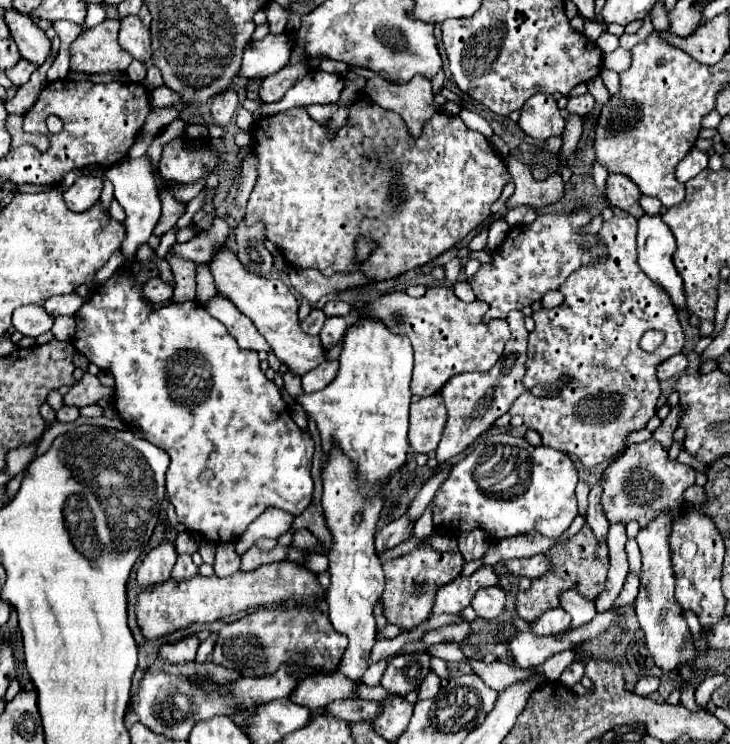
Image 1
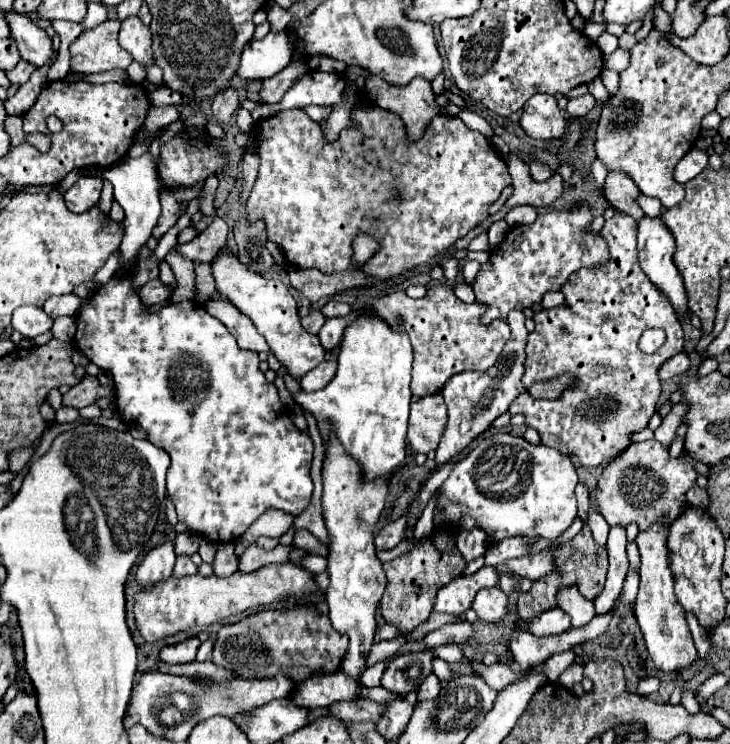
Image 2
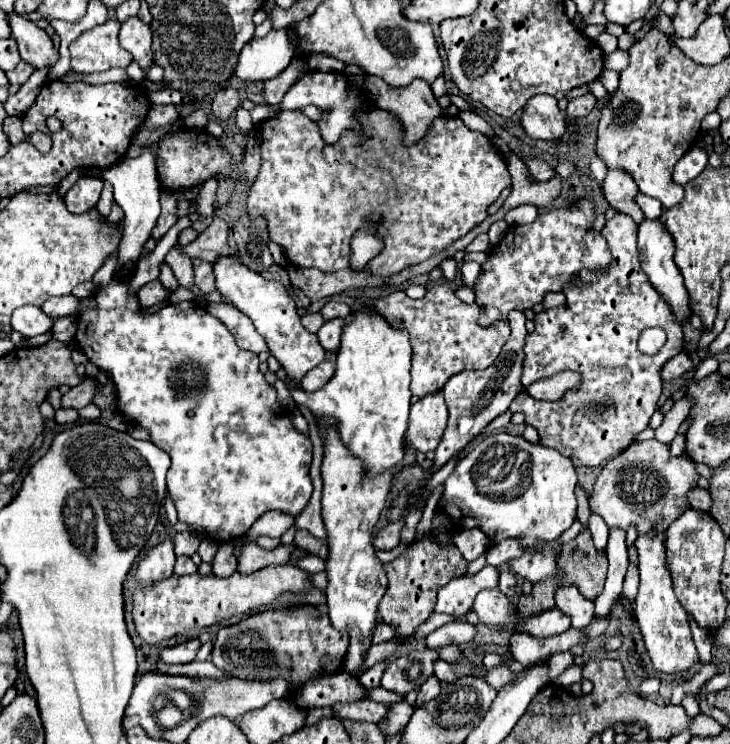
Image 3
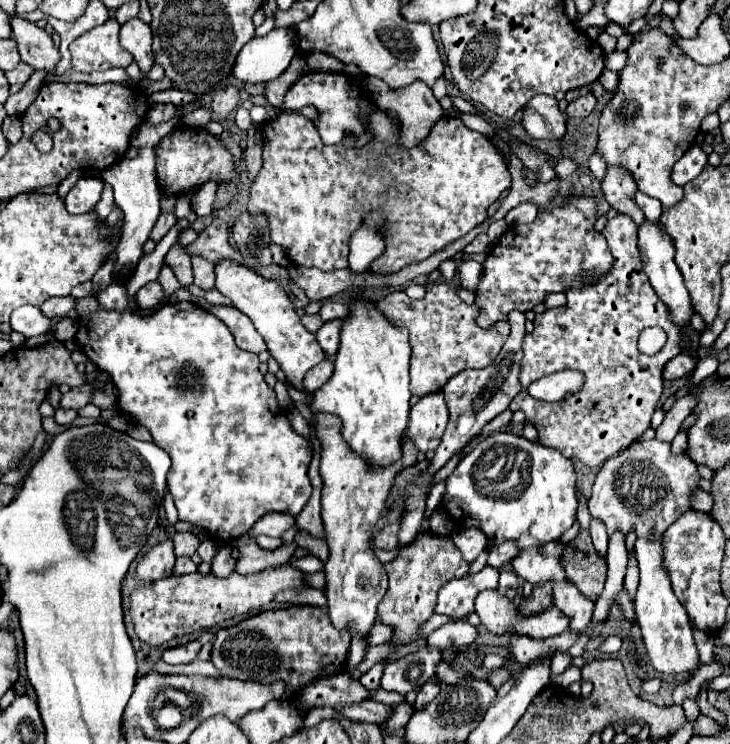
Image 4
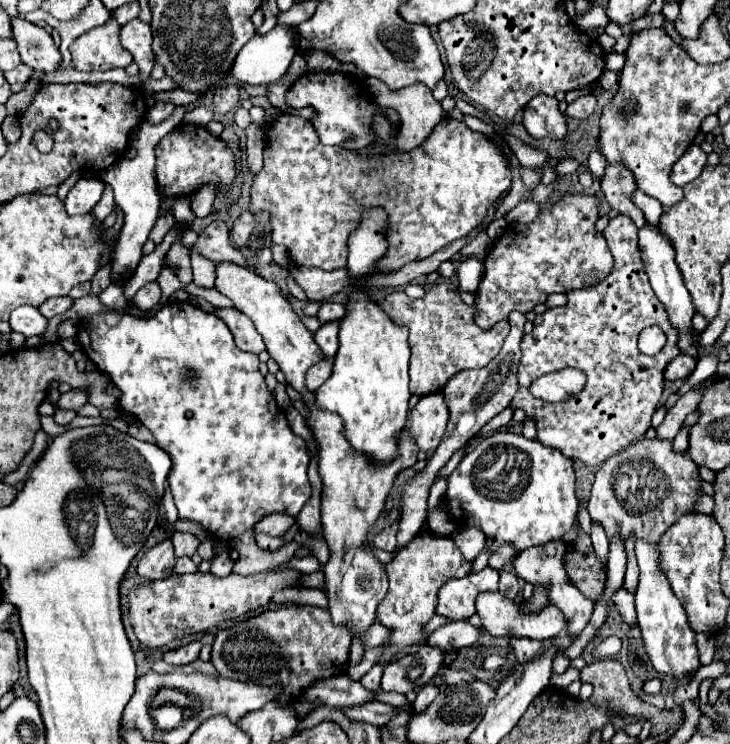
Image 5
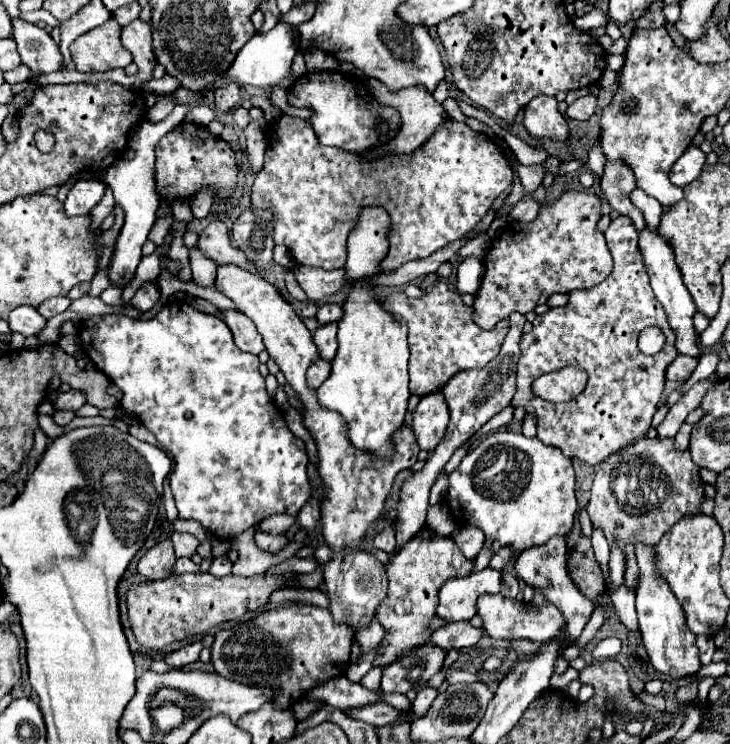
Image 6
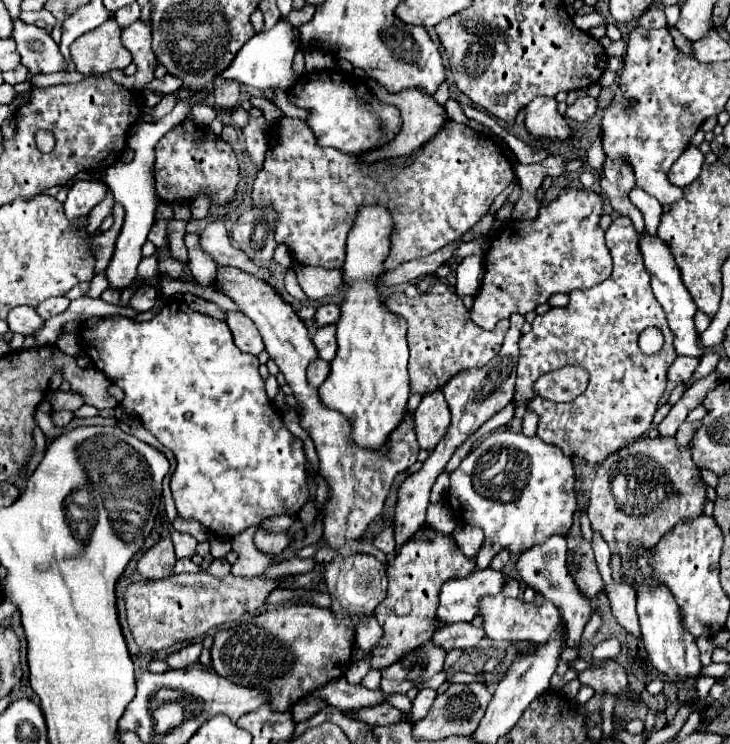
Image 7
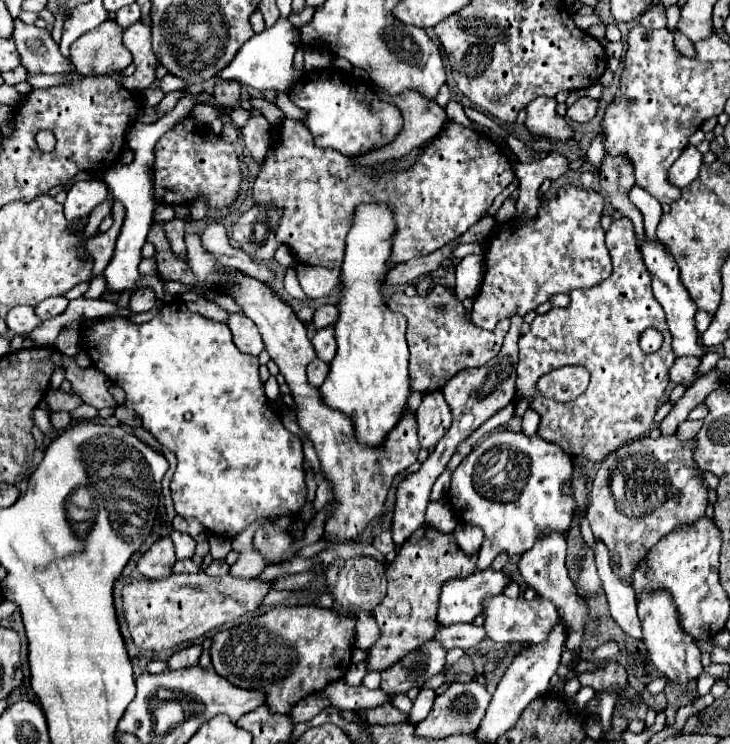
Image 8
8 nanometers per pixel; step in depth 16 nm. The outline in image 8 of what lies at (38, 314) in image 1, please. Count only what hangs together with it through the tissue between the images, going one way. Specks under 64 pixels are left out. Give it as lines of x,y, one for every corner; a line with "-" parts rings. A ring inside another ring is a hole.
16,306
6,316
6,326
14,334
32,332
38,324
40,324
40,318
34,314
34,308
28,308
28,306

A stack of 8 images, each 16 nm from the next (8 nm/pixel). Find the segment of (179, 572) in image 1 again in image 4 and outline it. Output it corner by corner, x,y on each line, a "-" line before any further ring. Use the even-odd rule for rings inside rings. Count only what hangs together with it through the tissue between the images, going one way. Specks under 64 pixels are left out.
182,556
176,560
176,566
174,566
174,574
190,574
190,572
196,572
196,564
188,558
188,556

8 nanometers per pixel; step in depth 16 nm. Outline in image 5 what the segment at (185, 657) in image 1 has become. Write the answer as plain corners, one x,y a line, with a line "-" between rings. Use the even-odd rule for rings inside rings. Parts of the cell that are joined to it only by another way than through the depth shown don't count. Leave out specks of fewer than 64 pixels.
190,642
178,650
172,650
172,652
166,652
164,654
164,662
170,664
170,666
184,666
184,664
190,664
198,658
202,650
202,642

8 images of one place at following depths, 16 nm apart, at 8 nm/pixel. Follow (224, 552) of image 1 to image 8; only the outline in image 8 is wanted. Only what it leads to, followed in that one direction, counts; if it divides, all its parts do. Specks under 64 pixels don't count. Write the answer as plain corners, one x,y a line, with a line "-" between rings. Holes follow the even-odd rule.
212,560
210,566
204,568
204,572
206,572
208,576
226,576
228,570
230,570
230,566
228,566
224,560

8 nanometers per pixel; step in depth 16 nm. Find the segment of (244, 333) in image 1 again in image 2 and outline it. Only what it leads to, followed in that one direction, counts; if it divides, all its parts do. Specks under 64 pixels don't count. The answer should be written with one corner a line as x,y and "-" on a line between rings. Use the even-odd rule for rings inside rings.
214,300
214,302
206,304
206,310
208,310
208,314
218,318
230,330
230,334
236,338
240,348
252,350
252,352
268,352
270,350
266,340
256,332
252,320
248,316
244,316
232,302

